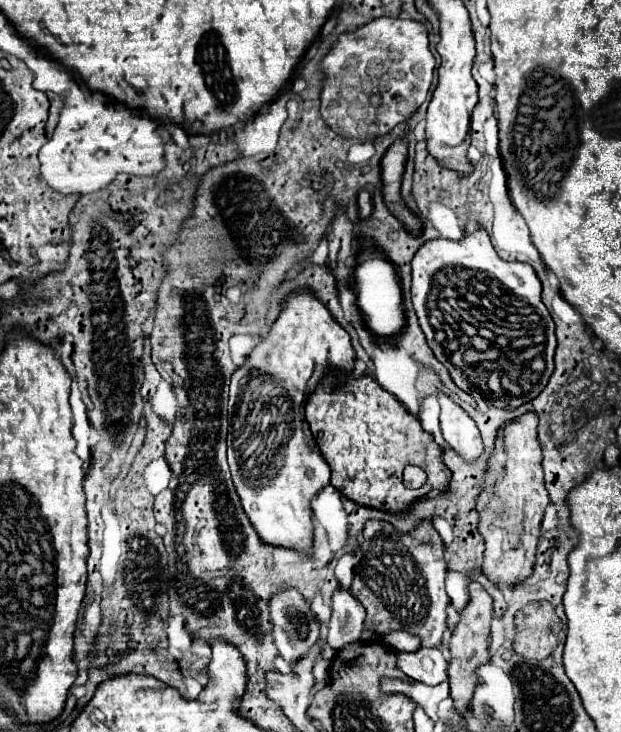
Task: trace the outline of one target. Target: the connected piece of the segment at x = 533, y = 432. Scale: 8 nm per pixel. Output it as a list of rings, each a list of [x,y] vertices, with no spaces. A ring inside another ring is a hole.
[[[529,411],[521,417],[513,419],[505,425],[495,441],[495,451],[491,453],[481,485],[481,493],[477,497],[477,511],[479,511],[479,533],[485,541],[485,555],[483,555],[483,573],[491,581],[503,581],[509,585],[521,583],[525,577],[531,575],[535,563],[535,549],[541,535],[541,519],[545,515],[549,501],[545,483],[543,483],[543,465],[541,465],[541,445],[537,441],[537,413]]]

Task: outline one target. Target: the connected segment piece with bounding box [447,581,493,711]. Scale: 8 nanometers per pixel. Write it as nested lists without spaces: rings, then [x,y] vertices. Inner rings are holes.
[[[475,581],[469,583],[469,603],[459,611],[459,621],[451,633],[449,639],[449,653],[451,653],[451,661],[447,667],[447,675],[449,675],[449,687],[451,687],[451,699],[455,701],[455,707],[459,711],[469,707],[469,701],[473,697],[473,689],[477,685],[477,675],[475,669],[483,663],[489,661],[489,649],[487,649],[487,635],[489,635],[489,627],[491,627],[491,615],[493,615],[493,601],[489,597],[489,593]]]

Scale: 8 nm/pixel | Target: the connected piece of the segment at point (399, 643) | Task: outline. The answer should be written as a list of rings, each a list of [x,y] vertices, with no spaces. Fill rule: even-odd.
[[[391,631],[383,637],[385,643],[397,651],[417,651],[421,647],[421,639],[407,631]]]

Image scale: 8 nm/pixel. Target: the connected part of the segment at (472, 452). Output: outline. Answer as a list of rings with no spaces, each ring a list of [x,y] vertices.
[[[443,391],[437,393],[441,405],[441,431],[447,445],[451,445],[465,459],[477,459],[483,451],[477,423]]]

